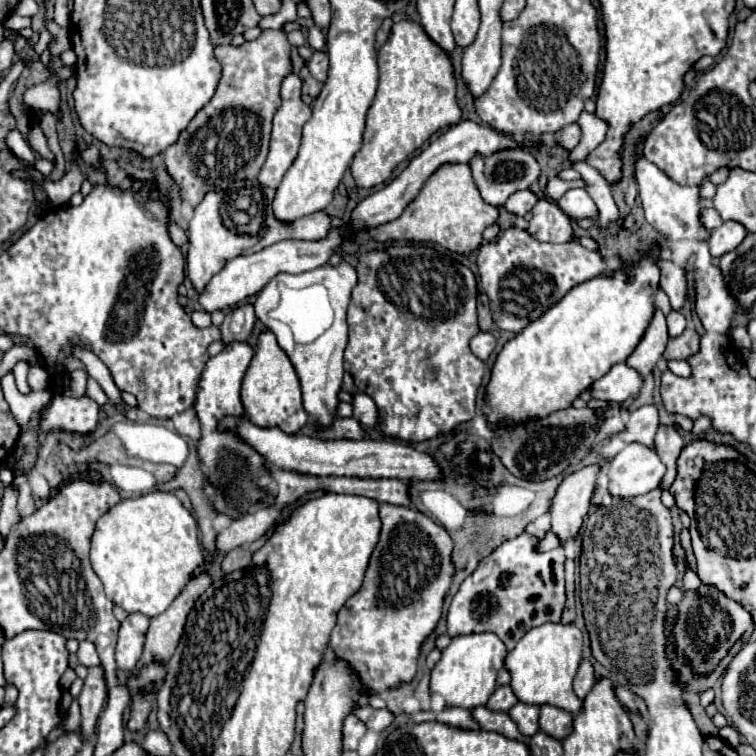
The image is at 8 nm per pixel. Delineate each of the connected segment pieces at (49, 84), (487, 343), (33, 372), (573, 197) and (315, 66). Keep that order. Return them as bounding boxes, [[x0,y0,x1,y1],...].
[[23,74,61,118],[471,332,495,360],[27,364,49,392],[559,188,599,220],[307,52,329,82]]

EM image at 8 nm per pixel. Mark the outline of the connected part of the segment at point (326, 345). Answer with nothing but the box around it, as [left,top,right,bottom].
[255,262,357,426]

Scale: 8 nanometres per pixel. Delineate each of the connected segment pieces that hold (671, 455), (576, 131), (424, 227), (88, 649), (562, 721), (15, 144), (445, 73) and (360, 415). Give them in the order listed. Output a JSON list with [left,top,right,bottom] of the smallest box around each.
[[655,426,685,490],[557,124,581,150],[369,164,499,254],[77,640,99,666],[539,706,573,740],[5,128,35,164],[351,20,461,188],[353,394,377,426]]

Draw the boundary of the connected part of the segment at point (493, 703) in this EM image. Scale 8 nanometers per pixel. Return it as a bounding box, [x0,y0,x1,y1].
[487,686,519,712]

